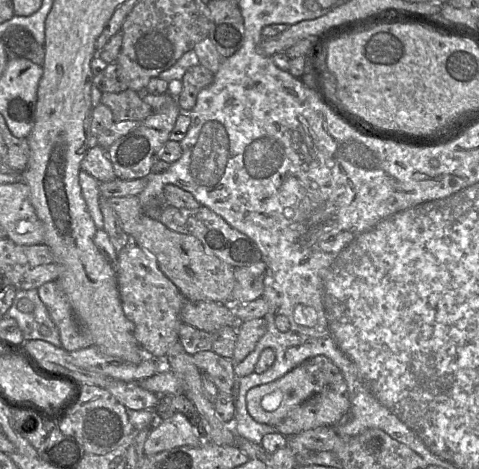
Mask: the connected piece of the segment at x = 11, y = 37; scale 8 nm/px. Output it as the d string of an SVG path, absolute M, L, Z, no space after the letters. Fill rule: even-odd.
M11 26L2 35L8 60L26 58L39 66L43 66L45 48L36 42L33 35L21 26Z

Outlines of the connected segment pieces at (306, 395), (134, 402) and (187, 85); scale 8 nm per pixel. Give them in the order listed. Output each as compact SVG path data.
M302 363L282 378L251 388L246 395L249 415L258 423L276 426L296 406L302 404L325 386L325 374L317 364Z
M111 381L106 389L126 409L154 411L160 401L159 396L143 389L138 382Z
M201 64L191 66L181 80L177 103L181 112L189 112L196 104L198 93L212 84L214 74Z

